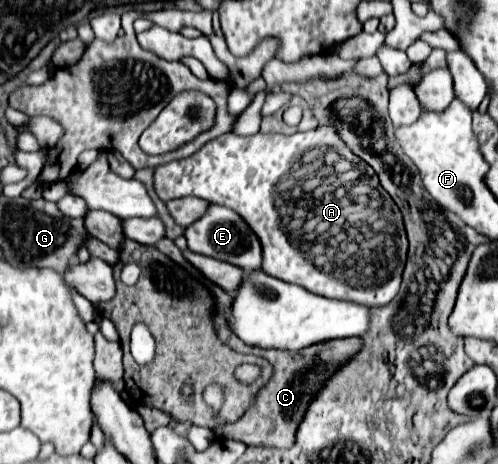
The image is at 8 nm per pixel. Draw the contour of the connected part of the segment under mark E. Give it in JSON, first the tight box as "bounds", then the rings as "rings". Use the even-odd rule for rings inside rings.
{"bounds":[184,204,262,272],"rings":[[[216,204],[210,206],[208,212],[198,222],[186,228],[184,236],[188,240],[188,250],[196,254],[204,254],[204,256],[210,256],[222,262],[230,262],[250,272],[260,270],[262,266],[262,246],[260,246],[258,236],[252,232],[252,228],[248,228],[246,220],[238,212],[226,206],[216,206]]]}

